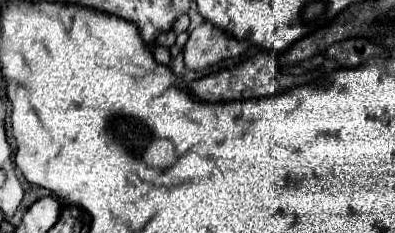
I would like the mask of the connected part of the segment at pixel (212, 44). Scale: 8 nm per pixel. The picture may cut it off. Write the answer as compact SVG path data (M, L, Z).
M202 23L190 33L190 39L184 47L184 61L186 67L192 71L216 65L228 57L238 57L246 51L246 43L226 35L222 29L214 27L212 23Z

